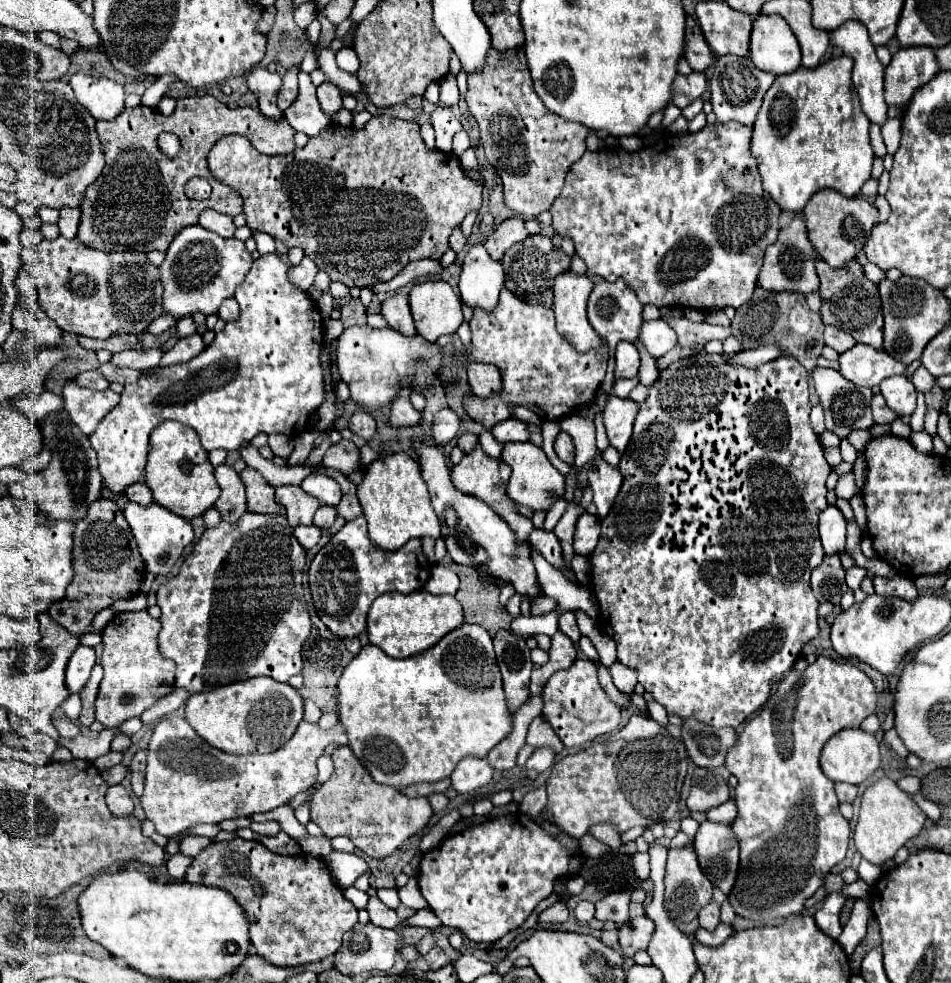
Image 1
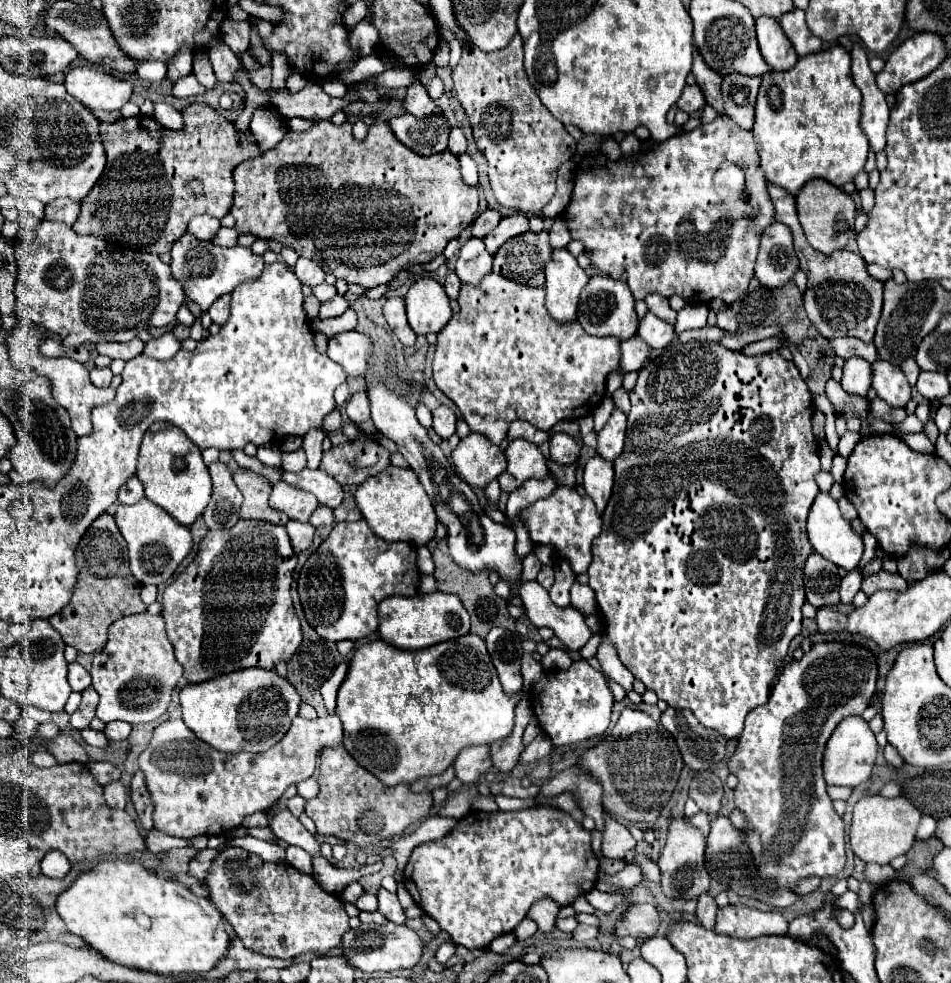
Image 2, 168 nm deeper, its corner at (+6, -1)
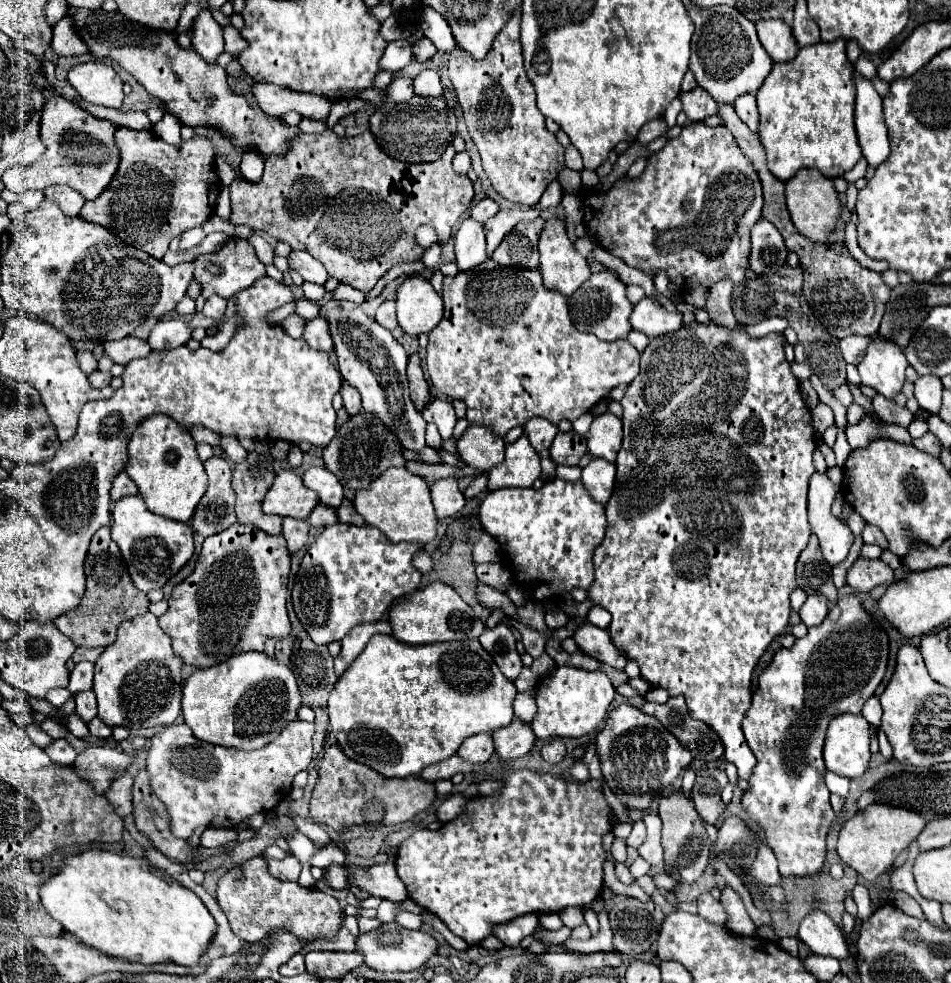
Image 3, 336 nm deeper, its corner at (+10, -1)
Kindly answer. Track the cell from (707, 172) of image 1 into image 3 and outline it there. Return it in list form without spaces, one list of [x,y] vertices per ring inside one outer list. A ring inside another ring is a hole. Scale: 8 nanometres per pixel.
[[[692,123],[692,125],[686,125],[678,137],[668,139],[668,143],[666,143],[658,153],[652,153],[652,155],[648,157],[648,165],[646,165],[644,173],[642,173],[640,177],[634,177],[634,179],[630,179],[630,177],[620,177],[608,191],[602,191],[602,193],[590,189],[590,191],[588,191],[588,207],[586,207],[586,211],[588,211],[588,213],[586,213],[584,223],[586,223],[588,235],[590,235],[594,241],[598,241],[608,253],[614,253],[614,255],[620,257],[628,267],[640,269],[640,271],[644,271],[646,275],[650,275],[652,279],[654,279],[660,271],[664,271],[664,273],[668,275],[670,283],[672,283],[678,291],[686,293],[686,291],[690,291],[692,287],[698,287],[698,285],[710,289],[714,283],[718,283],[718,281],[722,281],[722,279],[730,279],[734,285],[738,285],[738,283],[742,283],[742,281],[746,279],[746,271],[748,271],[748,267],[750,267],[750,229],[752,229],[754,223],[762,217],[762,189],[760,189],[758,175],[756,175],[756,171],[752,169],[750,161],[746,161],[746,157],[742,155],[738,143],[734,141],[734,137],[730,137],[730,133],[726,133],[726,129],[722,129],[722,125],[720,125],[720,127],[706,127],[704,123]]]

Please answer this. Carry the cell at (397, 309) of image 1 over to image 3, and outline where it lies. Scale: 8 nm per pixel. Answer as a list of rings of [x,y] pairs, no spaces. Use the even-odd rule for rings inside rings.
[[[384,301],[384,303],[378,307],[374,319],[376,319],[382,327],[386,327],[386,329],[394,335],[394,339],[400,339],[400,337],[404,335],[402,327],[400,327],[398,321],[396,321],[396,303],[394,303],[394,301]]]

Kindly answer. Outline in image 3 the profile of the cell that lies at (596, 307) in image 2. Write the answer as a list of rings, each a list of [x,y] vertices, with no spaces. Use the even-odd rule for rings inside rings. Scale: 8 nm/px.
[[[608,269],[592,273],[588,281],[584,281],[582,287],[574,295],[568,297],[568,309],[570,319],[578,331],[594,333],[602,341],[614,341],[614,339],[626,339],[632,331],[630,327],[630,313],[632,303],[626,299],[626,285],[620,281],[620,277]]]

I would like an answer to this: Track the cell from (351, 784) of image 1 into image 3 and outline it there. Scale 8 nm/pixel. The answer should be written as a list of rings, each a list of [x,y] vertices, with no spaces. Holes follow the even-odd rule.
[[[330,745],[318,769],[310,815],[318,825],[334,831],[344,831],[348,827],[396,827],[426,811],[434,797],[436,789],[432,783],[426,783],[420,777],[386,779],[380,773],[374,773],[374,769],[348,759],[338,745]]]

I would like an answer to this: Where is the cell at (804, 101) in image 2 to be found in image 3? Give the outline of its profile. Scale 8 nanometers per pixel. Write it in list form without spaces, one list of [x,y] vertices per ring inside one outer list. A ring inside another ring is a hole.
[[[844,39],[832,43],[820,41],[818,45],[802,47],[794,61],[774,63],[770,75],[764,79],[762,87],[756,93],[760,111],[758,137],[766,151],[770,173],[780,181],[788,181],[796,171],[804,167],[818,169],[828,179],[840,177],[850,171],[862,157],[862,149],[858,145],[854,129],[854,97],[856,89],[852,83],[852,63],[846,59]]]

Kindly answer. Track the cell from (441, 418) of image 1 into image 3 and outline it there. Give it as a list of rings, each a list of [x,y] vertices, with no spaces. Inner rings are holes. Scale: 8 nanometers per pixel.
[[[432,399],[426,409],[422,411],[426,421],[432,421],[438,425],[438,431],[442,435],[442,439],[448,439],[452,435],[452,429],[456,425],[456,415],[454,415],[454,407],[450,401],[446,399]]]

